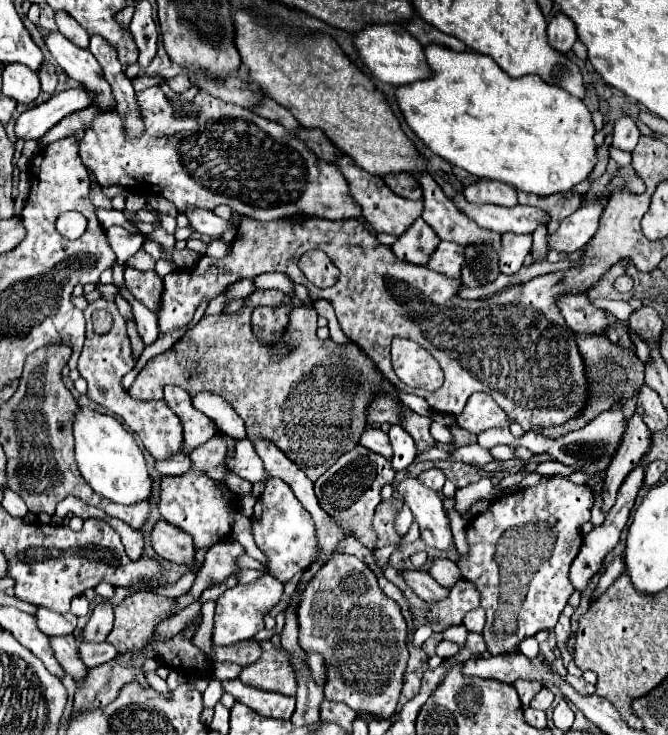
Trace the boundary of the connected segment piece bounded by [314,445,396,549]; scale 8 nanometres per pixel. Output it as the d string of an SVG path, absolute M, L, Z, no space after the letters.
M356 445L350 453L344 453L334 467L330 467L314 485L320 507L344 523L352 535L364 543L368 549L374 549L376 531L372 529L372 515L380 503L380 489L394 481L394 467L388 457L378 457L378 453L366 451L362 445Z

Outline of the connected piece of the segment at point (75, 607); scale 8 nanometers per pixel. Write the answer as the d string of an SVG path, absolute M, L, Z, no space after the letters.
M80 595L80 597L76 597L74 601L72 601L72 607L70 607L70 613L74 613L76 617L84 617L84 615L88 615L88 601L86 601L86 597L84 595Z

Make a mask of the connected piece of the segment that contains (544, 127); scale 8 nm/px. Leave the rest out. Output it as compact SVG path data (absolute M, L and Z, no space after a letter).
M430 43L424 47L424 55L430 67L430 77L396 87L394 95L408 127L436 155L476 177L498 179L534 195L566 193L588 177L596 165L596 145L592 141L596 129L582 99L556 85L544 83L534 75L512 79L498 69L498 63L492 57L480 53L458 53L444 45Z

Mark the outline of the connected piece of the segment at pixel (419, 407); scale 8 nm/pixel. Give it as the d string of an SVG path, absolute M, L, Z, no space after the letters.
M398 391L398 399L404 401L410 409L414 409L414 411L420 413L420 415L430 415L430 413L432 413L432 411L430 411L430 405L426 403L426 399L422 399L422 397L418 397L418 395L408 395L408 393Z

